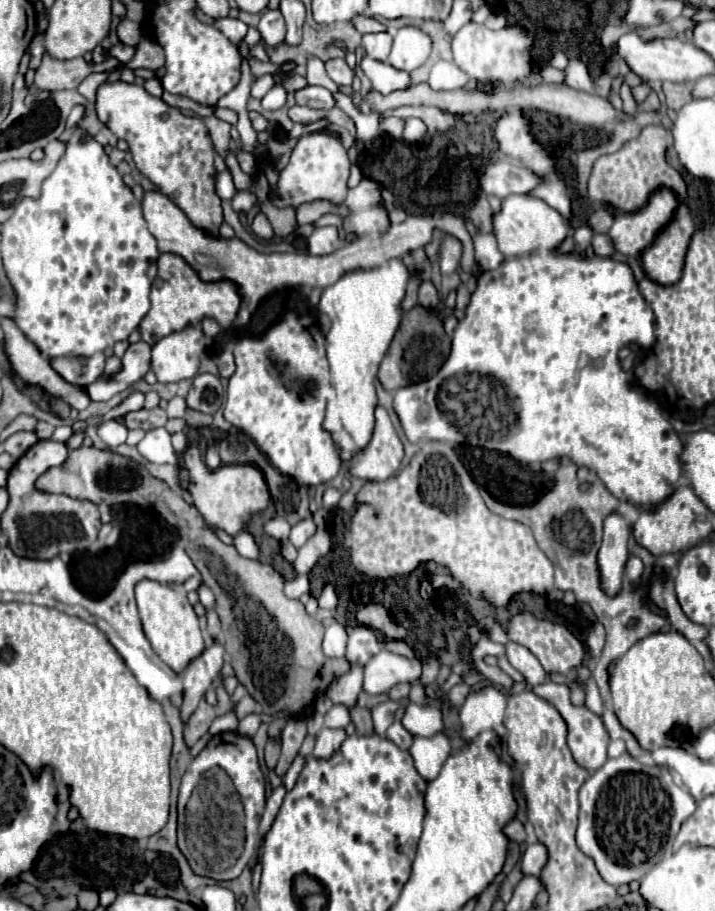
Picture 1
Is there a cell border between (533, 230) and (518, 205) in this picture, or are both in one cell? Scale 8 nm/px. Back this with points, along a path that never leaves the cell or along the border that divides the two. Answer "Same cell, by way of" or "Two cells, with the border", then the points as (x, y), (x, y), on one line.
Same cell, by way of (531, 230)

